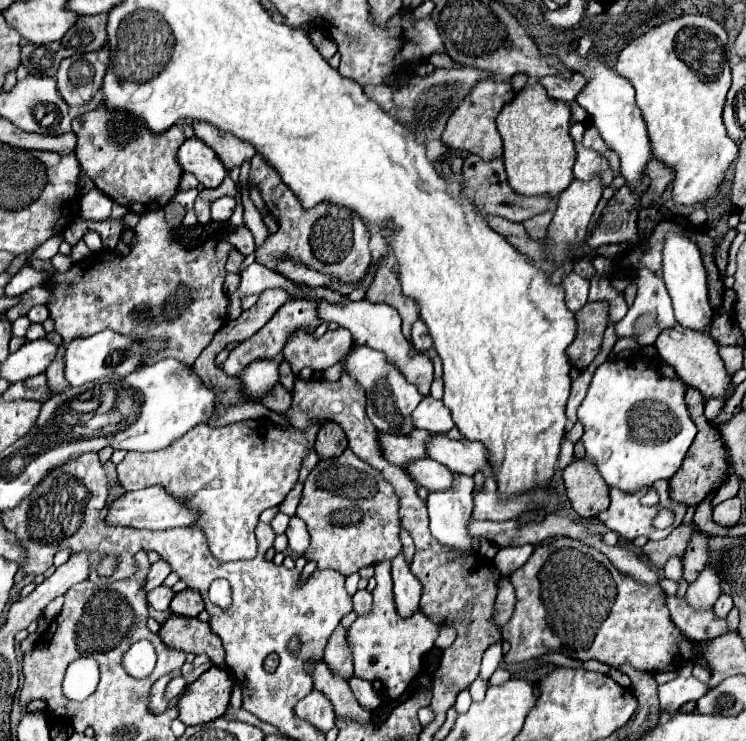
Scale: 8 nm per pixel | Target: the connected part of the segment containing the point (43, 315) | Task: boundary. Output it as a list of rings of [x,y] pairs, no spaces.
[[[36,305],[32,307],[27,316],[31,323],[42,324],[49,317],[49,311],[46,305]]]

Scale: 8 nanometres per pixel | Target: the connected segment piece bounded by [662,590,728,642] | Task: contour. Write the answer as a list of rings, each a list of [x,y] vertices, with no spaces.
[[[662,590],[662,600],[666,602],[672,620],[684,632],[684,636],[692,638],[694,642],[702,642],[706,638],[716,638],[728,632],[728,620],[718,618],[714,610],[696,610],[688,604],[686,596],[670,596]]]

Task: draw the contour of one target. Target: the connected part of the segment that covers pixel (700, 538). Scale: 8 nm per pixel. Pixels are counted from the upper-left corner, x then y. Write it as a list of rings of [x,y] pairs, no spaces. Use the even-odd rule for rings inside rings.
[[[696,528],[688,540],[688,548],[684,554],[684,578],[686,578],[686,582],[692,582],[692,578],[696,578],[696,574],[704,568],[708,554],[710,554],[708,552],[708,536]]]

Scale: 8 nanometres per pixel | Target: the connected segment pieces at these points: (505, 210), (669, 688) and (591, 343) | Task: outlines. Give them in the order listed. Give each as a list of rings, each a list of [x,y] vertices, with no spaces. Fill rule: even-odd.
[[[470,154],[464,160],[464,168],[462,168],[462,182],[464,182],[464,190],[466,196],[472,196],[472,202],[480,208],[486,210],[488,216],[500,216],[500,218],[508,218],[512,222],[524,222],[536,214],[542,214],[548,210],[552,198],[550,196],[522,196],[518,192],[514,192],[508,184],[506,172],[504,172],[504,162],[502,158],[494,158],[484,162],[480,156]]]
[[[692,664],[690,666],[682,666],[680,668],[680,676],[668,684],[662,684],[658,688],[658,696],[660,696],[660,706],[664,708],[664,716],[662,718],[670,718],[674,716],[682,704],[690,702],[690,700],[698,700],[700,696],[706,694],[710,686],[698,682],[696,678],[692,678]]]
[[[588,302],[586,306],[582,306],[582,310],[576,312],[576,320],[578,332],[574,342],[568,346],[566,354],[574,368],[584,370],[592,364],[592,360],[598,356],[602,348],[602,336],[608,326],[608,302]]]

